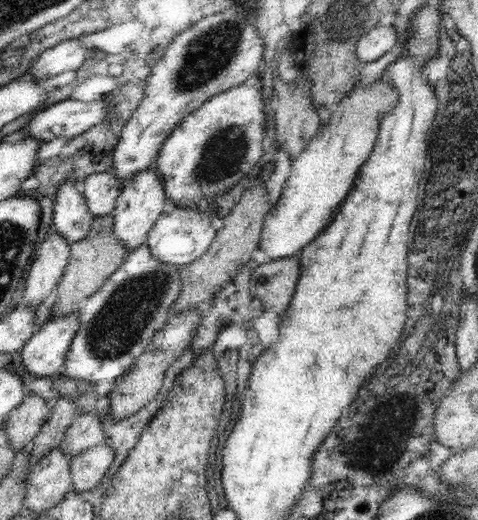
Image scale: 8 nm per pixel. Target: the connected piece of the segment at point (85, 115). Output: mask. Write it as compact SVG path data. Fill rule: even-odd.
M67 98L36 110L24 127L27 132L23 138L36 138L40 143L60 136L72 139L94 127L106 113L106 102L102 98L91 102Z

